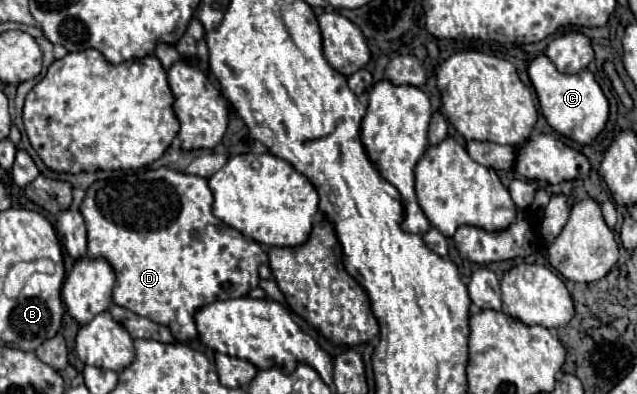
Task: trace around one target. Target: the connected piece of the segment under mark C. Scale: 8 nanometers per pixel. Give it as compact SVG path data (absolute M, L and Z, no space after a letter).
M543 54L529 64L529 78L539 98L541 112L549 126L561 136L571 138L573 142L585 146L591 144L609 120L609 102L597 84L595 76L585 68L579 74L561 74L553 62Z

